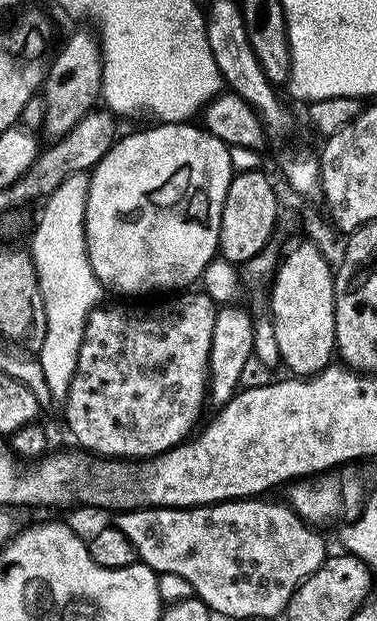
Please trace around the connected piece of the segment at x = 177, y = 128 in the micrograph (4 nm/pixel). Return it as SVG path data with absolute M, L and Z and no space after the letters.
M165 123L155 125L156 128L152 128L150 130L144 130L142 132L138 132L136 134L132 134L126 137L124 140L119 139L113 149L110 150L108 156L101 161L101 164L96 166L91 173L90 176L90 188L89 188L89 196L88 196L88 208L86 209L86 243L89 245L89 260L92 264L93 271L96 272L96 276L101 280L104 286L107 286L109 289L112 288L120 288L126 292L132 292L134 294L146 294L148 292L152 292L154 290L174 290L170 292L180 292L186 289L189 289L190 286L194 283L196 285L203 279L203 276L211 263L217 259L219 255L220 249L220 234L221 234L221 226L222 226L222 218L223 212L228 196L228 190L231 188L231 180L234 179L234 175L236 173L234 169L234 160L233 160L233 151L231 147L228 147L222 140L220 140L215 134L211 134L209 131L205 130L203 127L196 128L194 124L187 123Z

